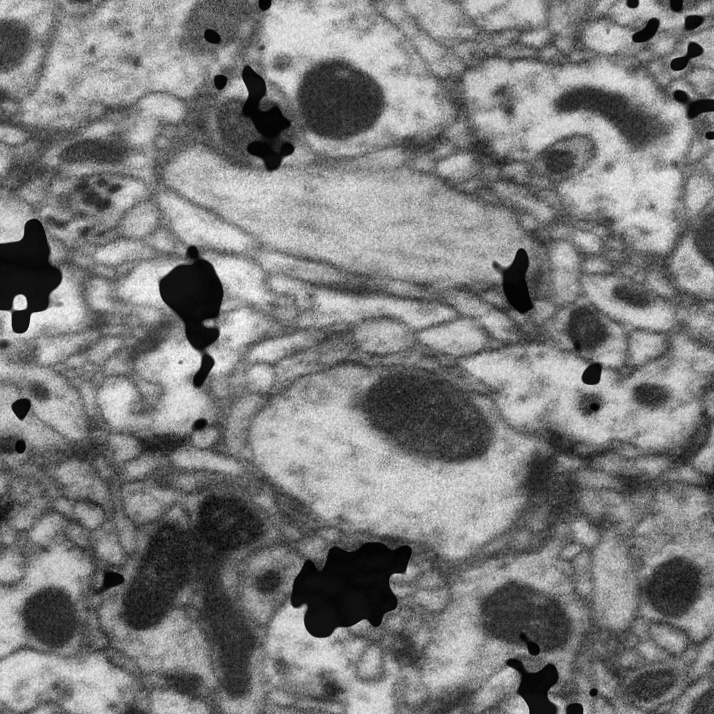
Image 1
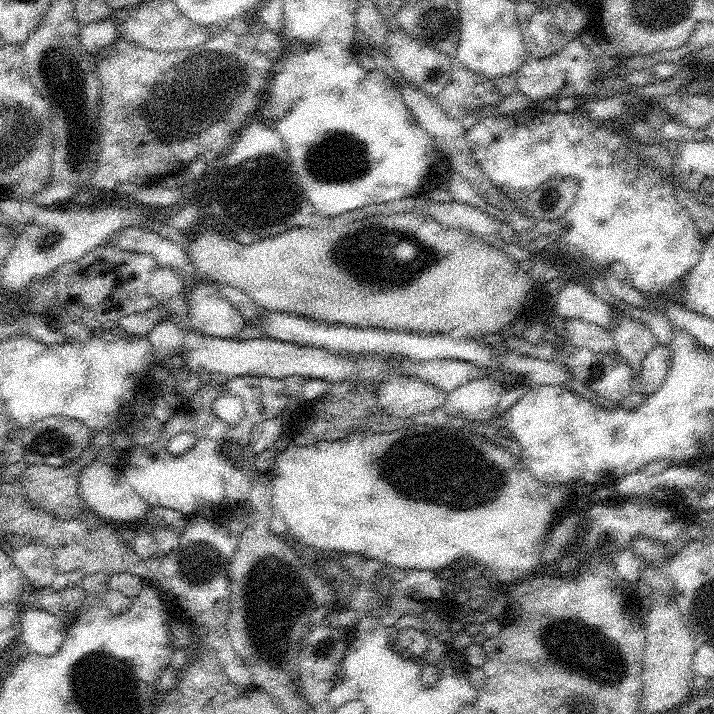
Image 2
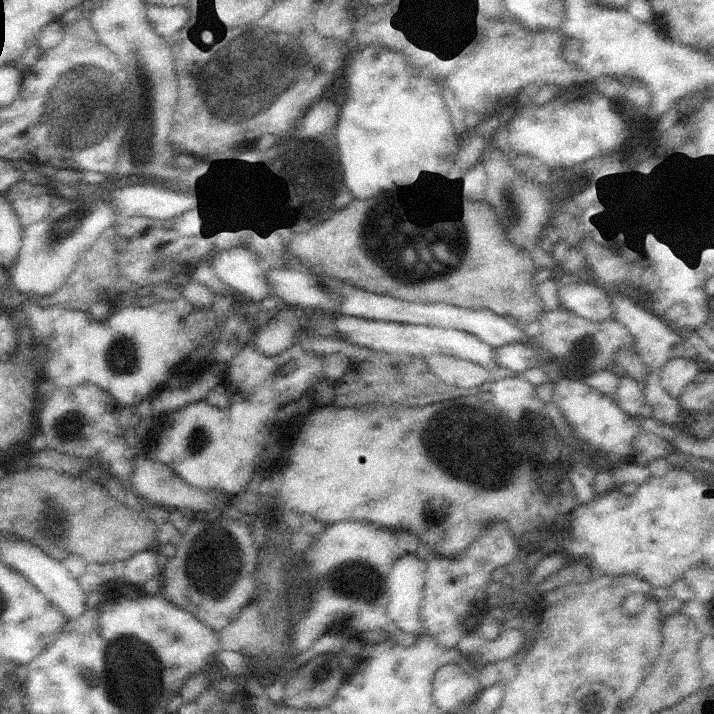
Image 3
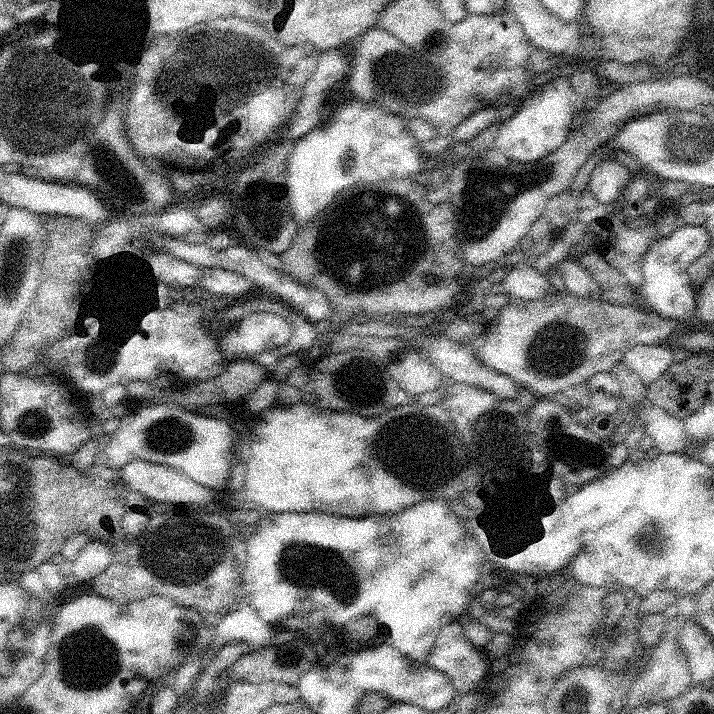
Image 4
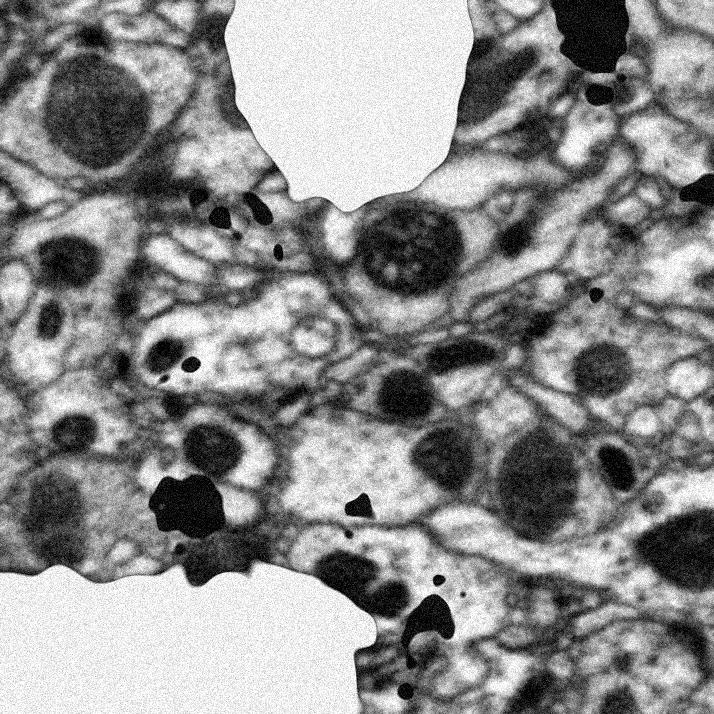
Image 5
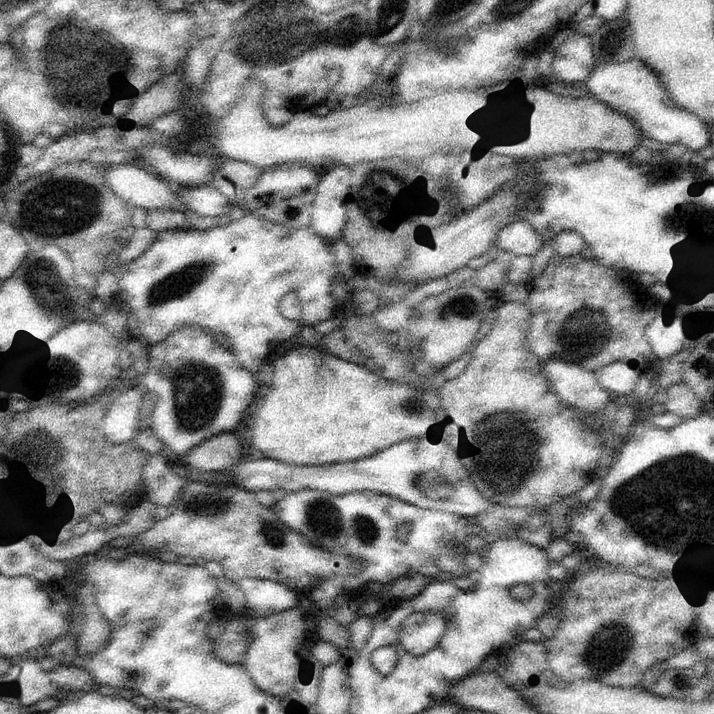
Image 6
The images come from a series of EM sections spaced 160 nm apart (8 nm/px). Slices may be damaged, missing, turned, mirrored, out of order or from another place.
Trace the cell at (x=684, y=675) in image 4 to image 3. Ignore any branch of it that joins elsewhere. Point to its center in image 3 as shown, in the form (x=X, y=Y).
(x=677, y=674)

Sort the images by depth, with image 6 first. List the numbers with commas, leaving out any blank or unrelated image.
6, 5, 4, 3, 2, 1

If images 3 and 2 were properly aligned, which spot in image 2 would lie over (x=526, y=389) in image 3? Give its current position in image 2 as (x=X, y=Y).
(x=493, y=405)

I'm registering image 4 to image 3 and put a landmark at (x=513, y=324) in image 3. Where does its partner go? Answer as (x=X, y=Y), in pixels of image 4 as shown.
(x=473, y=322)

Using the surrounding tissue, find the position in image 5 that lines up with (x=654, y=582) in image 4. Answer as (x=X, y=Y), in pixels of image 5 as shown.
(x=691, y=599)

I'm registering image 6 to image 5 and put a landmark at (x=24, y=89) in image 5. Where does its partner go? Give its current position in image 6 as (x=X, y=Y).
(x=2, y=40)

